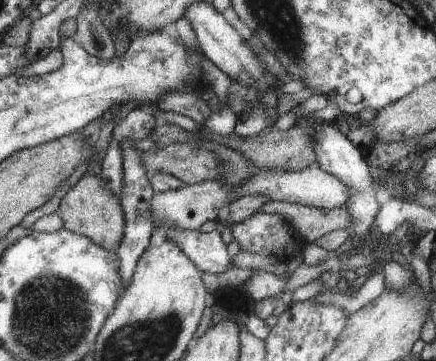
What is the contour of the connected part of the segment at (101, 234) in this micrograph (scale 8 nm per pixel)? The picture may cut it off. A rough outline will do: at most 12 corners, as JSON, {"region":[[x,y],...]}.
{"region":[[97,174],[61,197],[62,227],[106,250],[123,231],[120,200]]}

